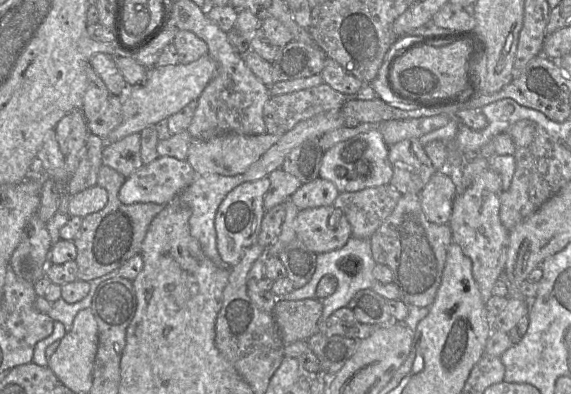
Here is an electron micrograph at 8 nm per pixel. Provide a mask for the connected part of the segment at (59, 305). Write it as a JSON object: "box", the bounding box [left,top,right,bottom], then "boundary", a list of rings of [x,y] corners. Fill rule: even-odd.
{"box":[48,271,120,333],"boundary":[[[114,271],[100,278],[90,281],[90,290],[85,298],[82,300],[69,304],[63,298],[58,299],[52,304],[48,315],[54,320],[63,323],[66,333],[71,331],[73,321],[77,313],[86,308],[90,308],[93,296],[95,295],[99,285],[107,279],[120,276],[119,271]]]}

